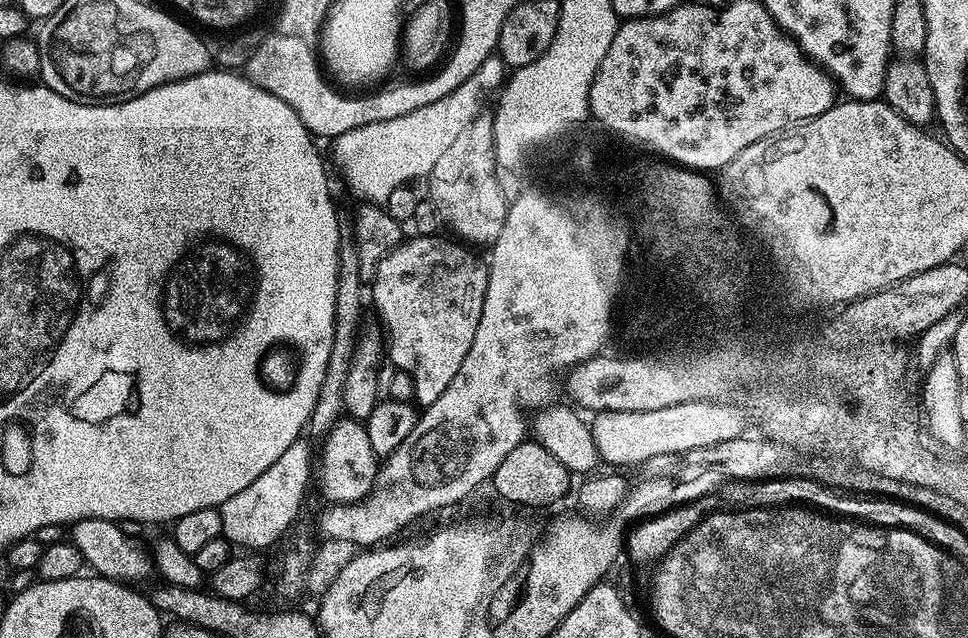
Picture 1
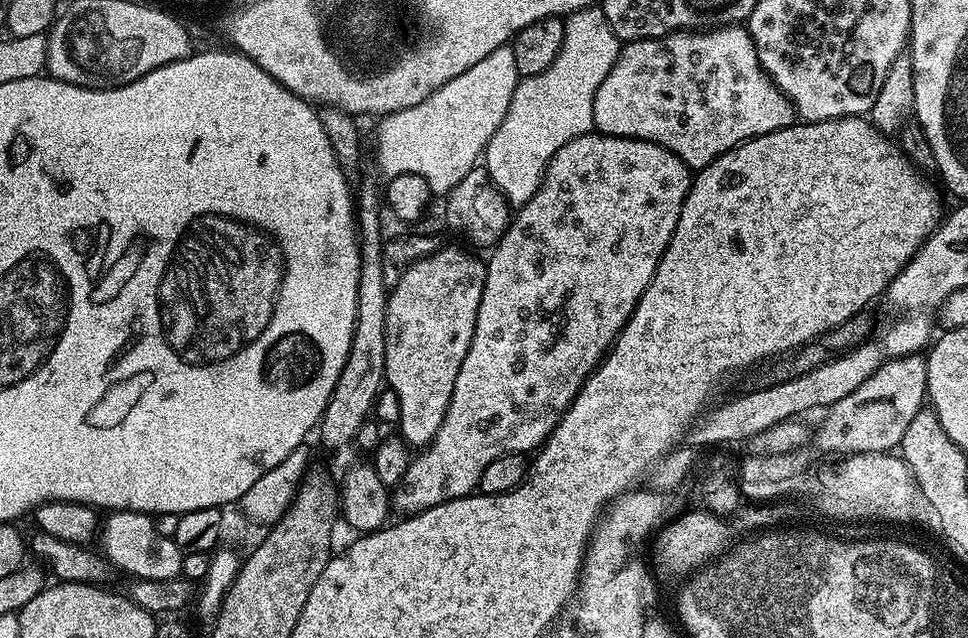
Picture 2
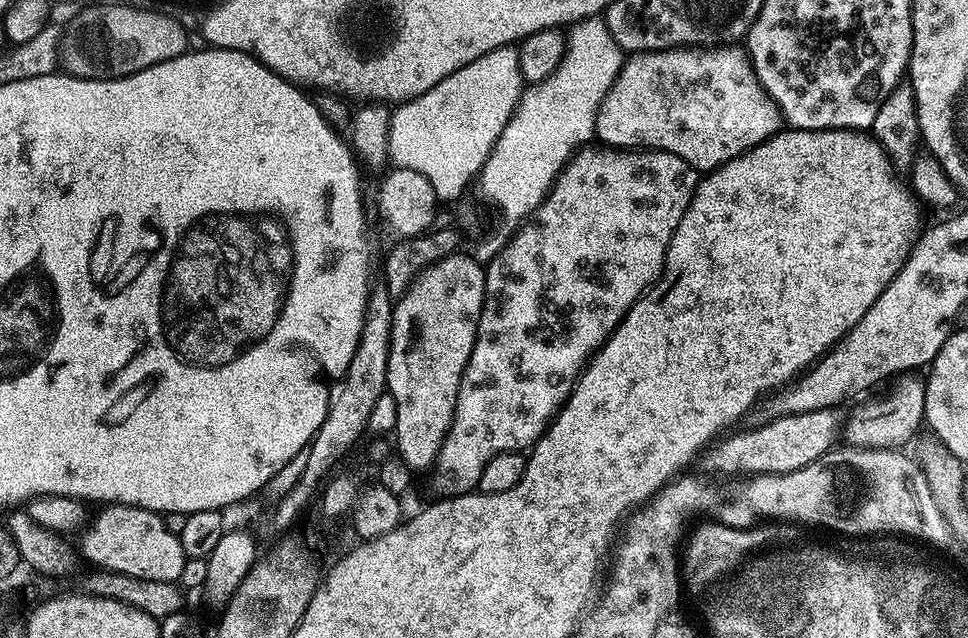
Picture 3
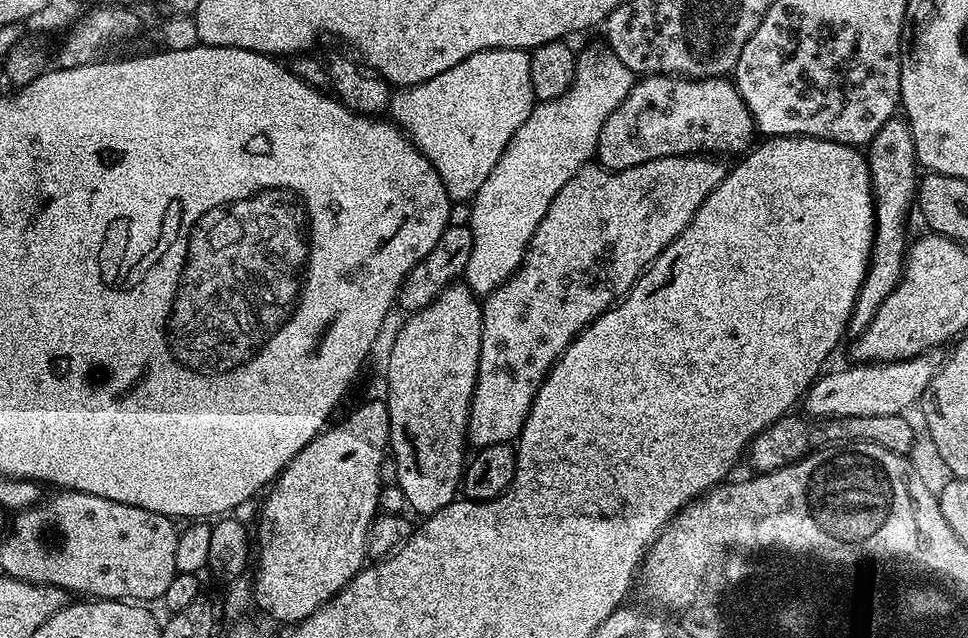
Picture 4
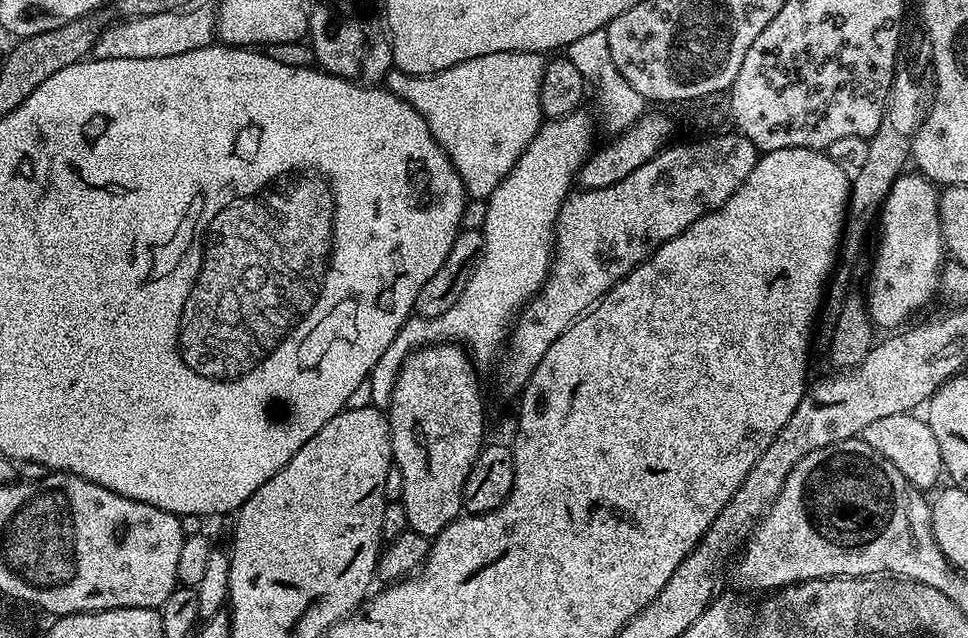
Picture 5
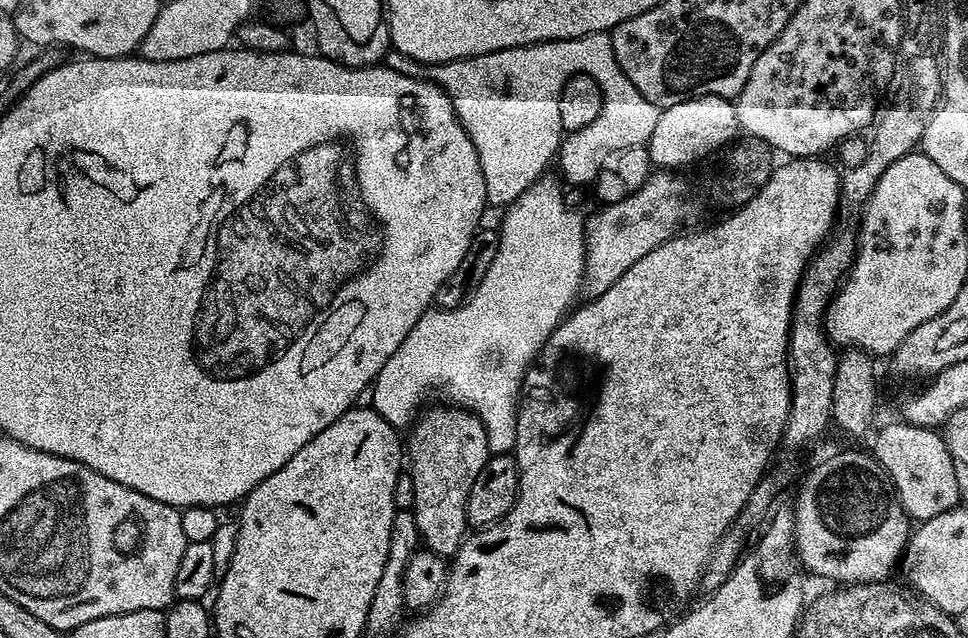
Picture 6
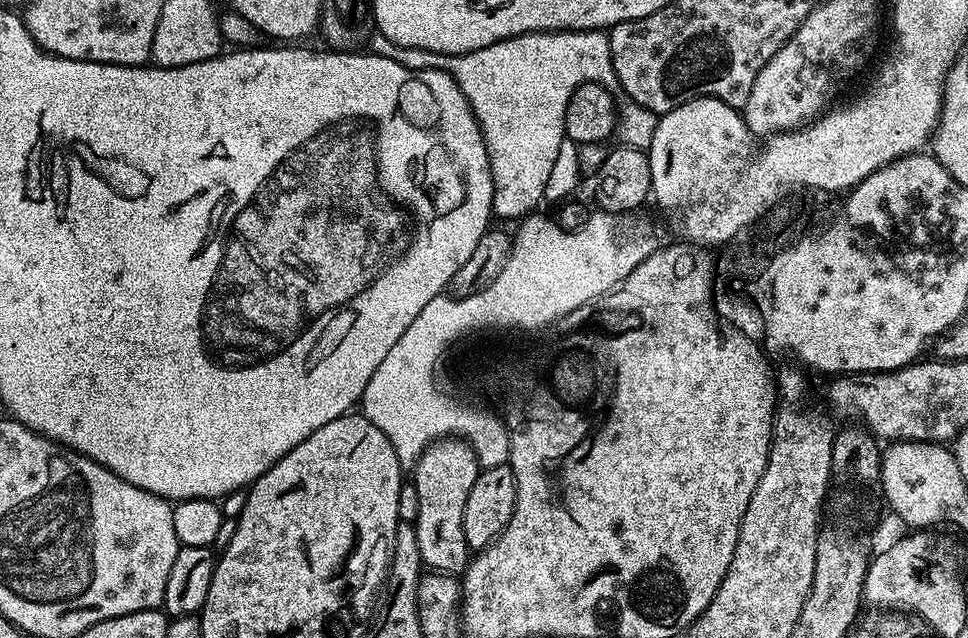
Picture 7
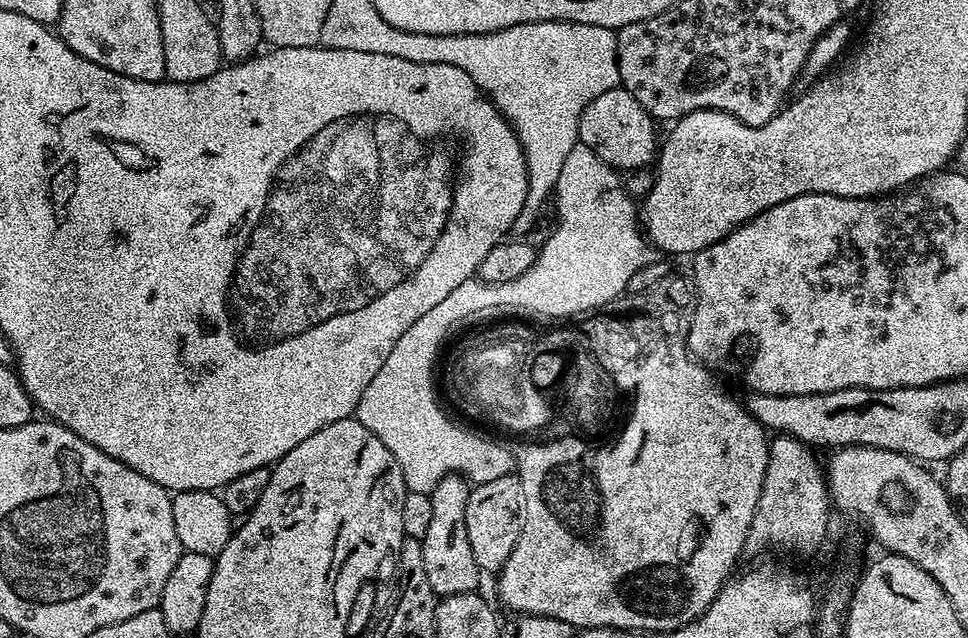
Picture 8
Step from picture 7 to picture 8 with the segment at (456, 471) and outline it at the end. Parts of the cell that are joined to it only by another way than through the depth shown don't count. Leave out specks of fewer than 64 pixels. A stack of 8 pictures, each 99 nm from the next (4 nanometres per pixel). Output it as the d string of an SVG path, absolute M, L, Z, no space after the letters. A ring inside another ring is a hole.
M453 474L441 478L430 493L433 513L420 545L426 578L430 578L430 586L436 591L437 597L475 592L481 587L482 569L478 562L474 562L474 550L470 550L470 542L466 538L466 502L469 491L469 481Z

